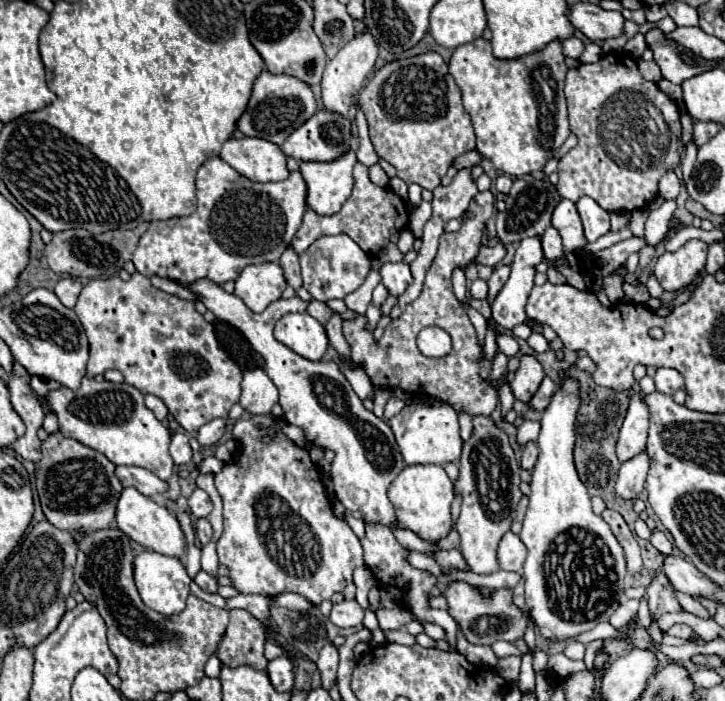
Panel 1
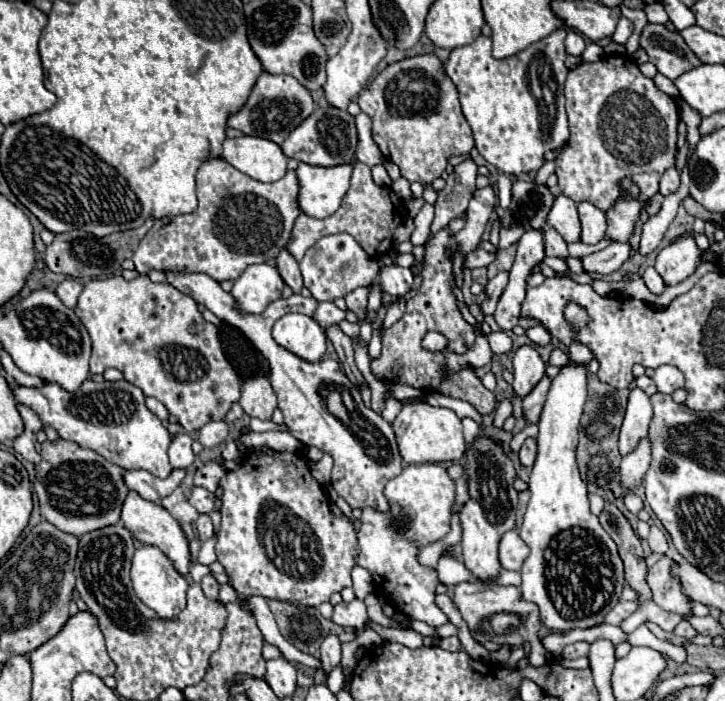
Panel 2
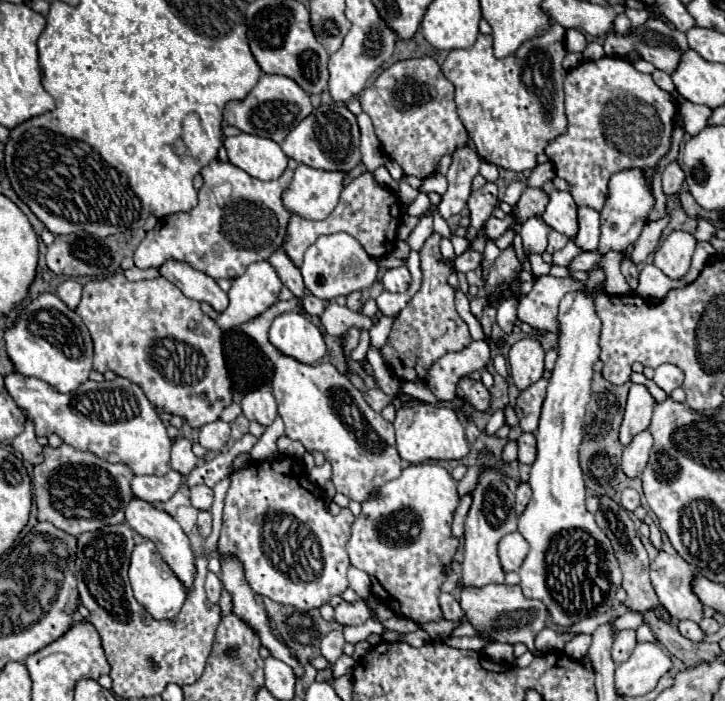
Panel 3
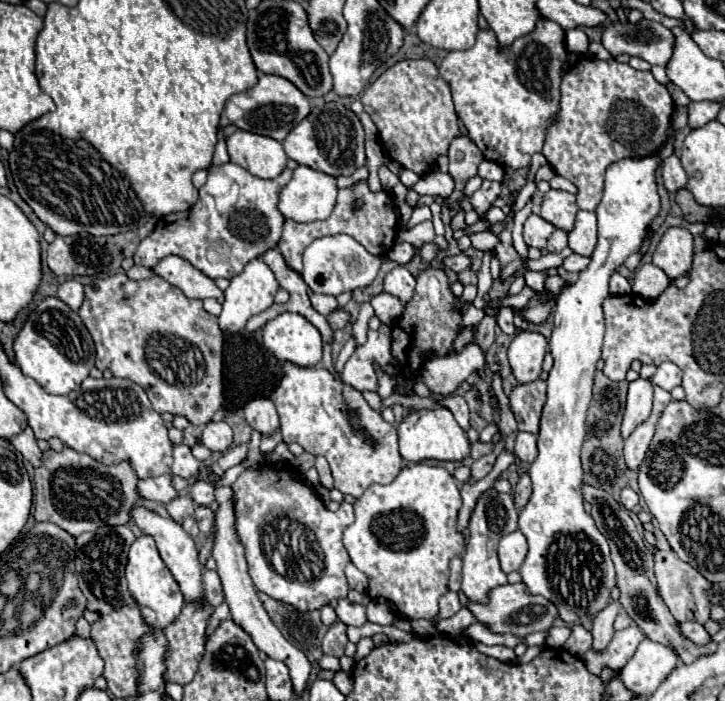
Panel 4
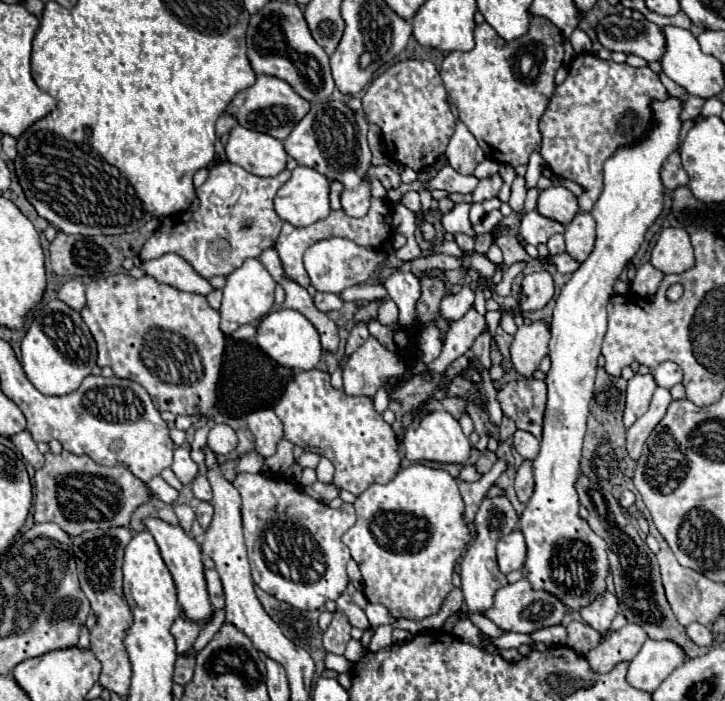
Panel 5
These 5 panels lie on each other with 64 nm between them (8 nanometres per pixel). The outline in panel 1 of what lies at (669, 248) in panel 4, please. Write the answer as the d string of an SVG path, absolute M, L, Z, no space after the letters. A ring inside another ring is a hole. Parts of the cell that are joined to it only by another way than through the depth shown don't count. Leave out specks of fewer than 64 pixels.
M702 240L686 242L678 252L664 252L658 256L654 266L654 276L660 286L668 292L682 290L694 282L694 278L704 270L708 256L708 244Z

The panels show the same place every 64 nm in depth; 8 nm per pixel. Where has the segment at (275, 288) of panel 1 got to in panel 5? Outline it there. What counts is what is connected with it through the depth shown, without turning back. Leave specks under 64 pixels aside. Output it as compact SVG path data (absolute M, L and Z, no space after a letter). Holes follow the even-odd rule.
M256 258L246 260L240 268L236 268L228 278L226 278L226 286L224 286L224 296L222 296L222 306L220 306L220 330L230 336L234 330L238 330L240 326L254 322L256 318L266 316L272 308L274 308L274 288L276 282L272 280L270 272L266 272L266 268L262 268L262 262Z

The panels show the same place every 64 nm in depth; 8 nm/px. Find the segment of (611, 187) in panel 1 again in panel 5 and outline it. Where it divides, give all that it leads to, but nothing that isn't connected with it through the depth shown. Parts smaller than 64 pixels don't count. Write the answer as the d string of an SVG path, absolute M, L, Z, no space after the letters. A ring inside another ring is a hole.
M582 54L582 56L576 56L576 58L574 58L566 80L556 88L554 98L552 98L548 110L544 112L542 120L540 120L540 132L542 132L542 150L540 150L540 154L542 154L542 158L546 160L548 168L550 168L558 178L568 178L568 180L572 180L572 182L576 182L576 184L580 184L580 186L584 188L584 194L578 198L578 204L580 204L580 210L582 210L582 212L590 212L590 208L594 206L594 202L596 202L598 196L602 194L602 166L604 166L604 162L606 162L618 148L626 148L626 146L630 146L630 144L638 144L638 142L646 140L650 128L654 128L654 110L652 110L652 102L654 102L654 100L666 100L666 98L668 98L668 92L666 92L664 84L660 82L660 78L658 78L650 68L632 68L632 66L628 66L628 64L616 64L614 60L600 60L600 58L594 56L594 54Z

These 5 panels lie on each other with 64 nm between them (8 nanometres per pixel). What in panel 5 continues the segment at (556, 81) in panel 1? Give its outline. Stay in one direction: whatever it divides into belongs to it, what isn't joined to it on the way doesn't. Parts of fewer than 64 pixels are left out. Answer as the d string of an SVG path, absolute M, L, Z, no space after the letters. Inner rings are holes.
M532 16L530 30L512 42L502 40L490 24L476 26L474 40L474 50L450 52L440 66L448 96L486 158L514 168L528 164L530 154L540 150L538 124L556 90L554 74L564 58L562 30L542 16Z

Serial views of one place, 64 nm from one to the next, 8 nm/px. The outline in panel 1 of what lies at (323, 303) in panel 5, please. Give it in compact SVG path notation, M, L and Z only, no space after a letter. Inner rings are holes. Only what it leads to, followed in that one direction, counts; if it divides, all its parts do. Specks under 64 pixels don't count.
M198 280L194 284L186 284L196 294L196 300L200 300L218 320L224 320L232 326L236 326L252 344L252 348L264 358L264 368L270 380L276 384L280 392L280 406L284 410L284 420L288 424L302 426L306 430L306 438L314 442L316 446L324 450L334 450L334 462L332 462L332 480L334 480L334 492L336 498L344 504L348 512L362 512L366 524L382 524L388 526L394 532L394 538L410 552L422 552L432 556L442 574L448 574L450 570L468 570L466 560L458 548L442 550L438 548L438 542L428 542L410 532L408 528L400 528L396 522L394 504L388 498L388 488L394 482L394 478L404 470L406 462L402 460L402 454L398 450L398 444L394 440L394 434L390 426L376 418L372 412L368 412L362 406L362 400L352 392L352 386L340 372L338 364L334 362L312 362L290 348L278 348L278 342L274 342L274 324L280 316L288 312L306 312L306 302L298 296L290 300L276 300L272 302L262 314L256 314L246 308L246 304L236 296L228 294L222 286Z

